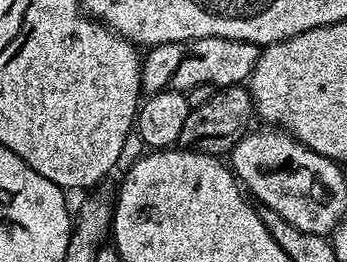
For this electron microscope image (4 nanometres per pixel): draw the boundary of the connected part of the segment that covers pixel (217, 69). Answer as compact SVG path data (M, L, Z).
M204 37L191 43L161 43L149 48L142 60L143 92L155 95L161 91L185 93L197 87L237 87L249 80L259 50L259 44L224 37Z

